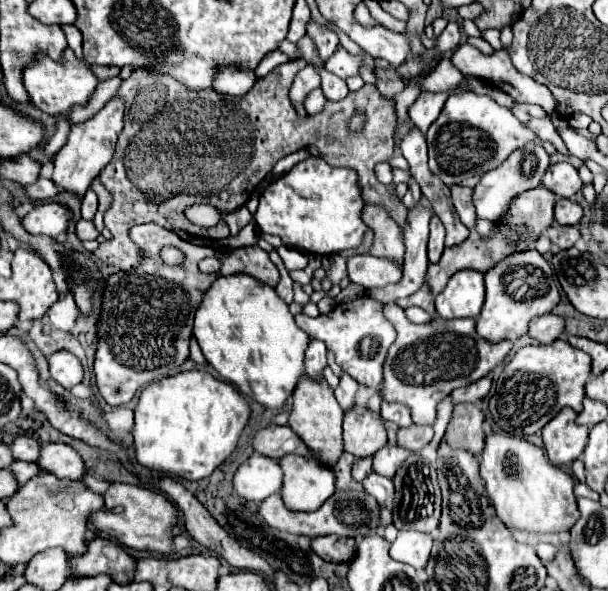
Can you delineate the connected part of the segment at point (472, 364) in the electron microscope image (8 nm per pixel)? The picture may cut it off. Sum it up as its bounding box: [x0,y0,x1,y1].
[380,302,512,426]

